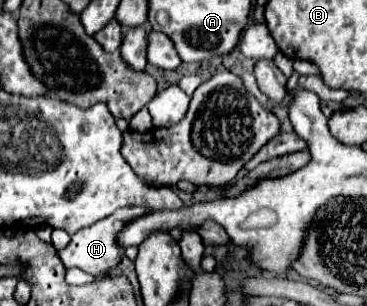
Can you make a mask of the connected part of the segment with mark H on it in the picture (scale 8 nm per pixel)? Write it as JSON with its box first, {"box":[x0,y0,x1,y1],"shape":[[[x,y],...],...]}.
{"box":[58,205,152,275],"shape":[[[130,205],[126,209],[118,209],[114,211],[110,217],[102,219],[102,221],[96,221],[94,225],[86,227],[86,229],[80,229],[78,233],[72,235],[72,241],[66,249],[58,251],[62,263],[66,267],[78,267],[90,275],[108,275],[110,269],[118,269],[120,261],[122,261],[122,245],[118,243],[118,233],[130,223],[134,221],[136,217],[144,217],[146,213],[150,213],[152,209],[144,209],[144,207],[138,207],[138,205]]]}

